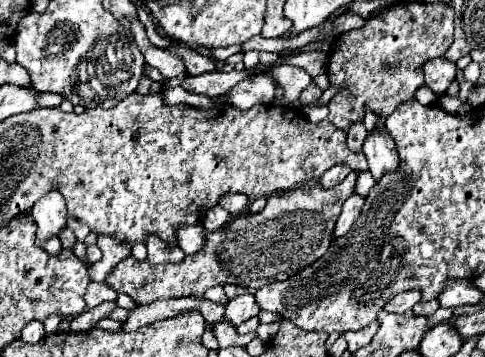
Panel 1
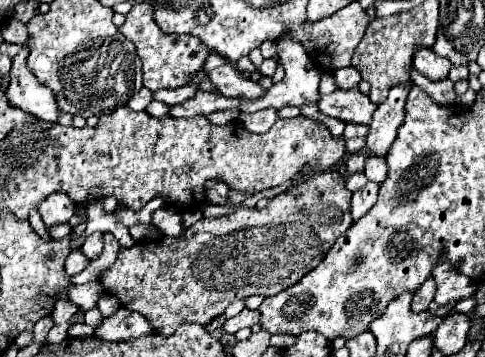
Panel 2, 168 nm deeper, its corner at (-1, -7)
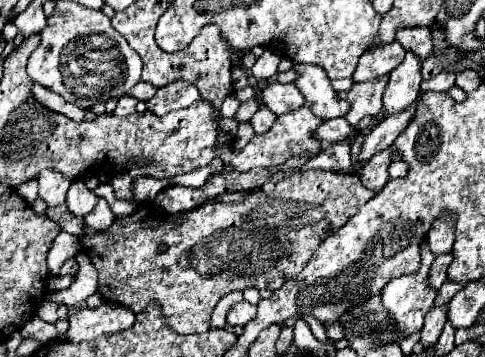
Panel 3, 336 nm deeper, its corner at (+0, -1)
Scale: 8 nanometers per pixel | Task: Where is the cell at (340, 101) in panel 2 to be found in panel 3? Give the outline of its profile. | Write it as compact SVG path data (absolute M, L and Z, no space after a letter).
M387 75L381 79L355 83L349 91L337 93L339 99L349 101L349 111L347 111L345 119L351 125L357 125L365 115L377 117L377 113L381 111L381 97L385 91L385 81L387 81Z

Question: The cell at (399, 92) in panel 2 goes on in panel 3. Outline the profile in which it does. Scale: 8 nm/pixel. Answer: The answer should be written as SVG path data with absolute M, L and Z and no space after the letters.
M407 53L403 63L391 71L389 83L383 95L383 109L381 117L393 117L409 109L409 105L417 99L419 95L419 85L421 85L421 59L413 57L413 53Z

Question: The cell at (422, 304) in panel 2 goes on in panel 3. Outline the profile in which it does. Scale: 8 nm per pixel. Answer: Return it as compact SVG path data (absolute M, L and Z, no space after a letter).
M447 253L445 257L435 257L435 261L429 269L429 277L427 277L427 285L431 289L439 289L447 281L447 267L449 267L451 259L453 259L451 253Z

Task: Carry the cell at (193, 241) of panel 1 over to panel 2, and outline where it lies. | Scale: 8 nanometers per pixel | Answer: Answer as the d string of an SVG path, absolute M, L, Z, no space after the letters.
M160 207L158 211L154 211L152 223L168 237L178 237L184 231L182 215L178 211L174 211L172 207Z

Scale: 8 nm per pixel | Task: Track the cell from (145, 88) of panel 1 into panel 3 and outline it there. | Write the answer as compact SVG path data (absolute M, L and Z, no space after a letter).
M125 95L125 97L121 97L119 101L117 101L117 107L115 107L115 115L119 115L119 117L123 117L123 115L129 115L129 113L133 113L135 111L135 105L137 105L137 99L135 97L131 97L131 95Z

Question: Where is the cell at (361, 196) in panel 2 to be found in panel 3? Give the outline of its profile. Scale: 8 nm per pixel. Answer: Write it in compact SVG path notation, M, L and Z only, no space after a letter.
M385 149L385 153L377 153L377 157L373 157L373 161L369 161L369 165L363 167L361 171L361 183L371 189L371 191L381 191L383 185L389 181L387 175L387 165L391 161L391 149Z

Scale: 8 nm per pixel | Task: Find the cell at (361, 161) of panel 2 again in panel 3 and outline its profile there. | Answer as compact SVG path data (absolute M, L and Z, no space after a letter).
M411 105L411 109L409 109L409 113L401 113L401 117L387 117L385 121L377 123L377 125L371 129L371 133L365 137L363 145L361 145L359 165L361 165L361 167L367 165L369 159L371 159L375 153L379 153L379 151L391 147L393 141L395 141L395 137L397 137L397 133L401 133L401 129L405 129L405 125L409 123L409 117L413 117L413 105Z

